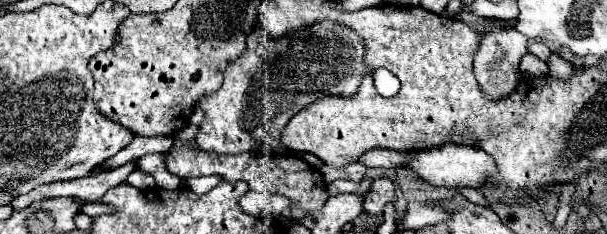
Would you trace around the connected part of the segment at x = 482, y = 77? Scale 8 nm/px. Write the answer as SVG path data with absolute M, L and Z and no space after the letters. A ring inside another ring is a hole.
M516 28L494 30L486 36L482 36L476 56L474 56L474 76L488 98L502 100L506 94L516 90L516 84L520 82L520 76L522 76L518 70L518 64L520 64L522 56L526 56L530 52L528 46L530 46L530 38L524 38L520 32L516 32Z

